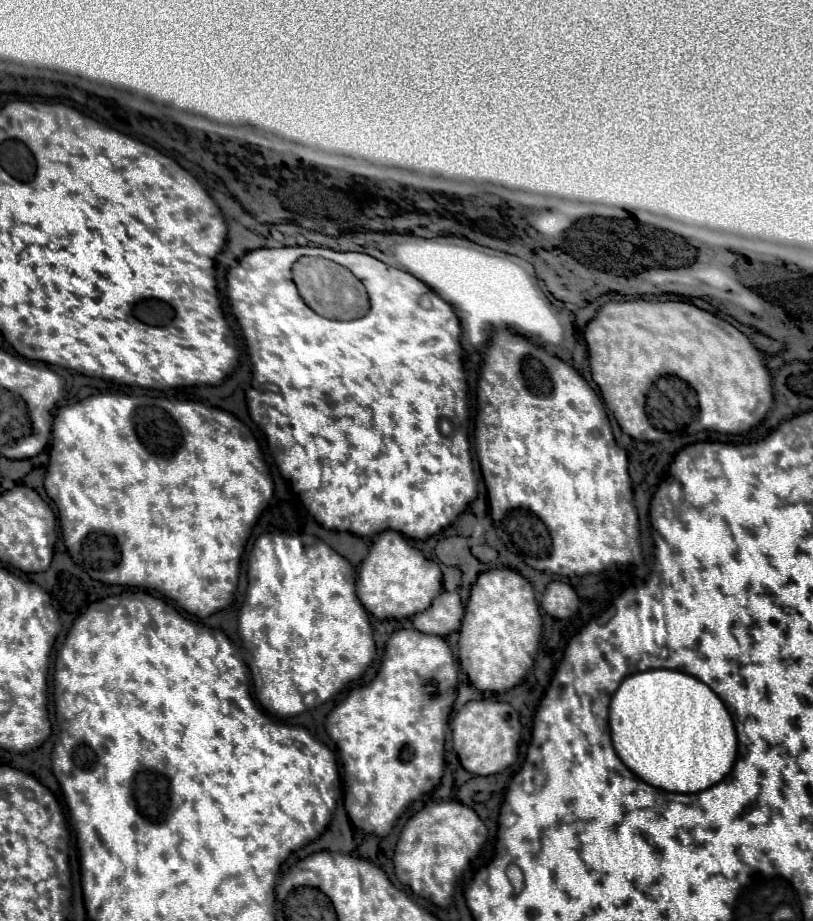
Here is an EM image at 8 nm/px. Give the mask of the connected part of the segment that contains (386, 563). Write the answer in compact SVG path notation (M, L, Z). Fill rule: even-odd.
M386 530L374 536L368 556L362 560L356 580L356 592L364 608L378 620L410 618L428 610L436 594L442 592L442 570L418 548L410 546L400 532Z

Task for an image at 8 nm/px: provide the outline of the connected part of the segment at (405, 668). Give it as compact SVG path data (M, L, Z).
M396 630L392 632L388 644L386 644L386 652L384 652L384 660L382 660L382 670L378 672L378 676L368 684L362 686L358 690L352 690L352 694L348 696L348 700L344 700L340 706L336 706L328 718L326 718L326 732L328 736L336 742L338 746L338 756L342 760L344 766L344 780L346 780L346 812L352 820L352 824L360 830L364 830L366 834L374 834L374 836L388 836L394 822L400 818L400 814L418 798L422 798L424 794L432 792L438 784L440 784L444 772L444 743L446 736L446 726L448 726L448 718L444 718L444 710L448 710L448 706L454 704L456 700L456 682L458 682L458 666L454 662L452 650L448 648L448 644L444 642L444 638L440 636L430 636L430 634L422 634L418 630Z

